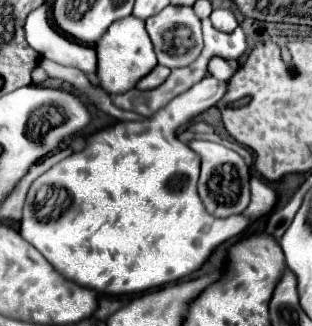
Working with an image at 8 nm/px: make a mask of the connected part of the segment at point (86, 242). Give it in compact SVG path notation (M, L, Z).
M206 75L200 83L174 97L154 117L146 121L118 122L87 136L87 145L82 151L62 159L32 183L24 203L20 235L34 245L60 275L106 295L144 293L198 271L220 243L250 225L250 219L244 215L234 215L230 223L224 223L224 219L206 213L196 191L200 157L176 137L176 129L210 109L224 95L224 89L226 83Z

